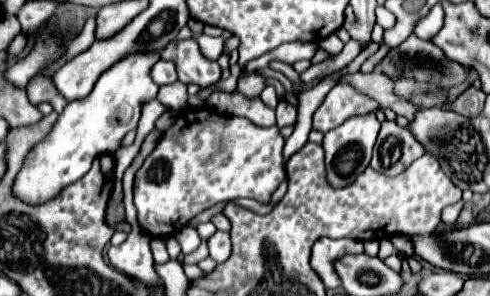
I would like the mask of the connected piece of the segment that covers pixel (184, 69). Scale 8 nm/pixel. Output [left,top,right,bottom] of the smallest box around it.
[160,38,220,88]

